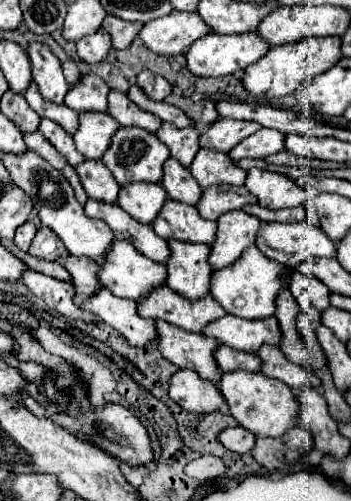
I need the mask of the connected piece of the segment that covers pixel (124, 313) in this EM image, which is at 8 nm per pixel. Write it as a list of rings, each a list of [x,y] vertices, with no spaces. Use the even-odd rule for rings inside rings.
[[[106,287],[86,301],[86,309],[114,327],[118,333],[122,333],[134,347],[158,341],[154,321],[146,321],[140,317],[136,301],[114,297]]]

